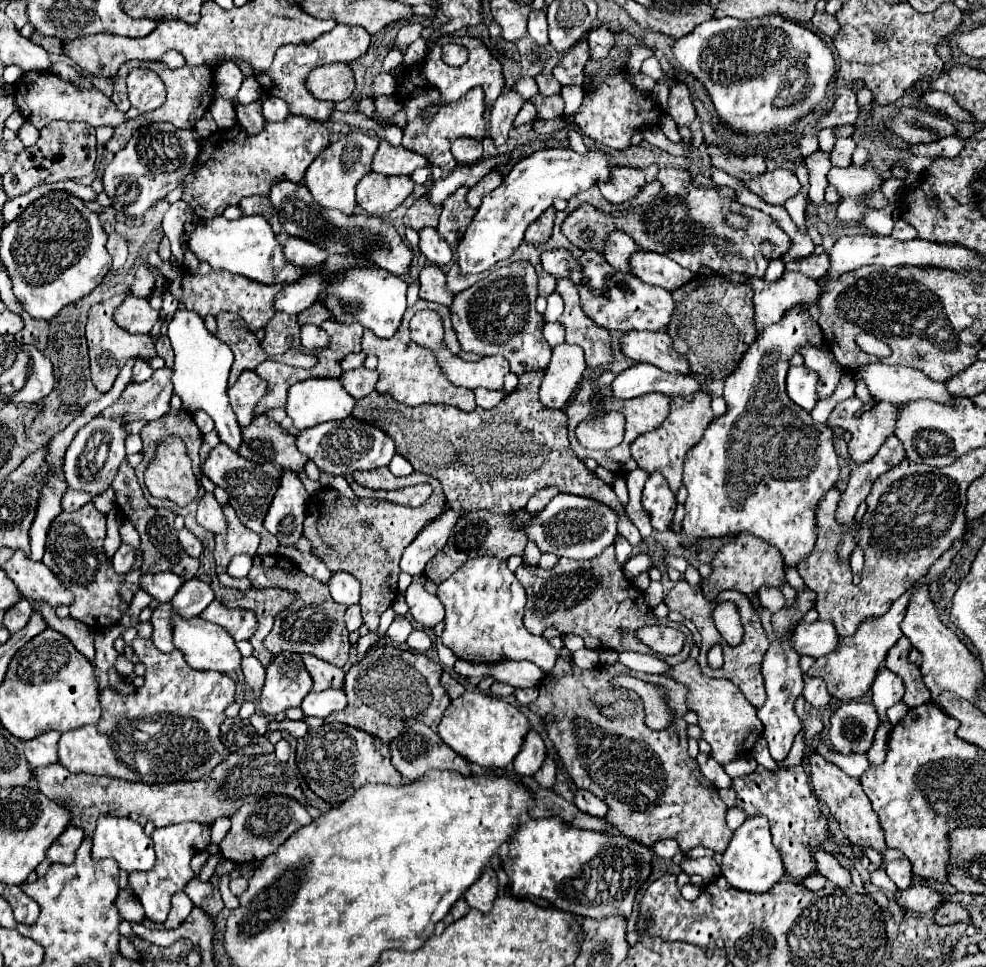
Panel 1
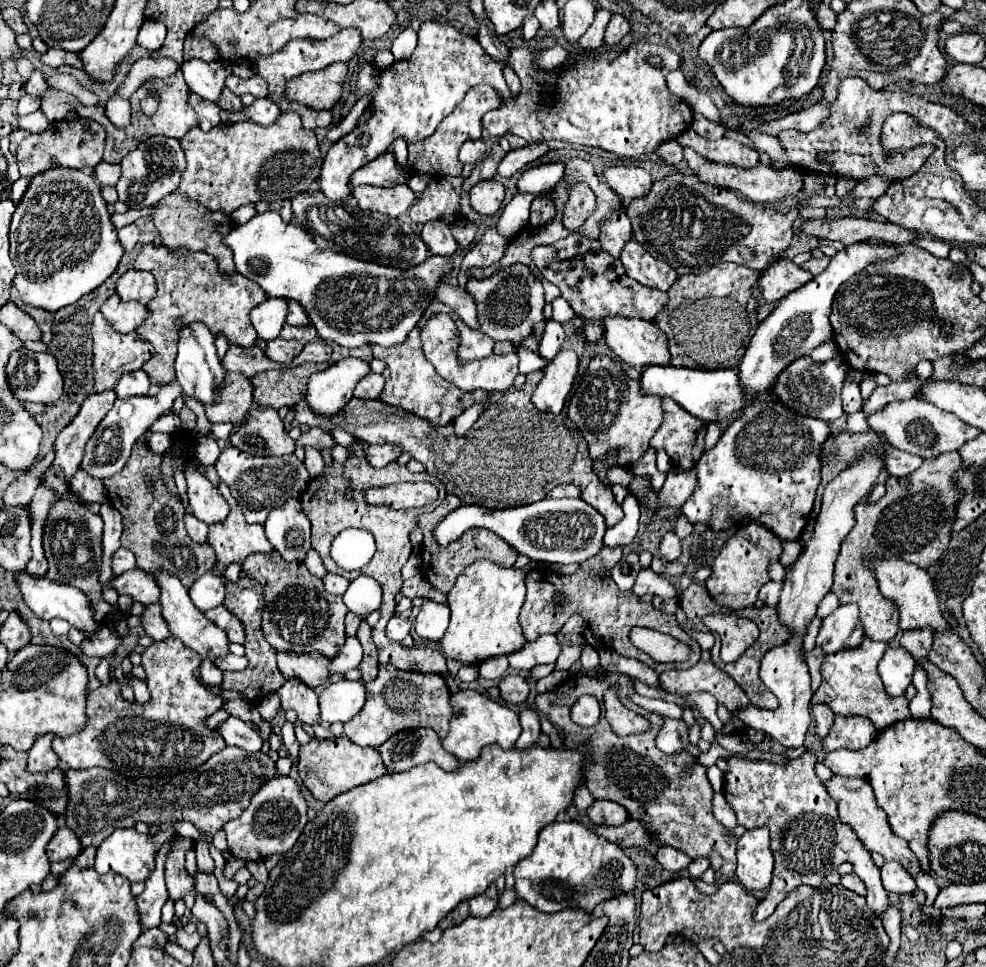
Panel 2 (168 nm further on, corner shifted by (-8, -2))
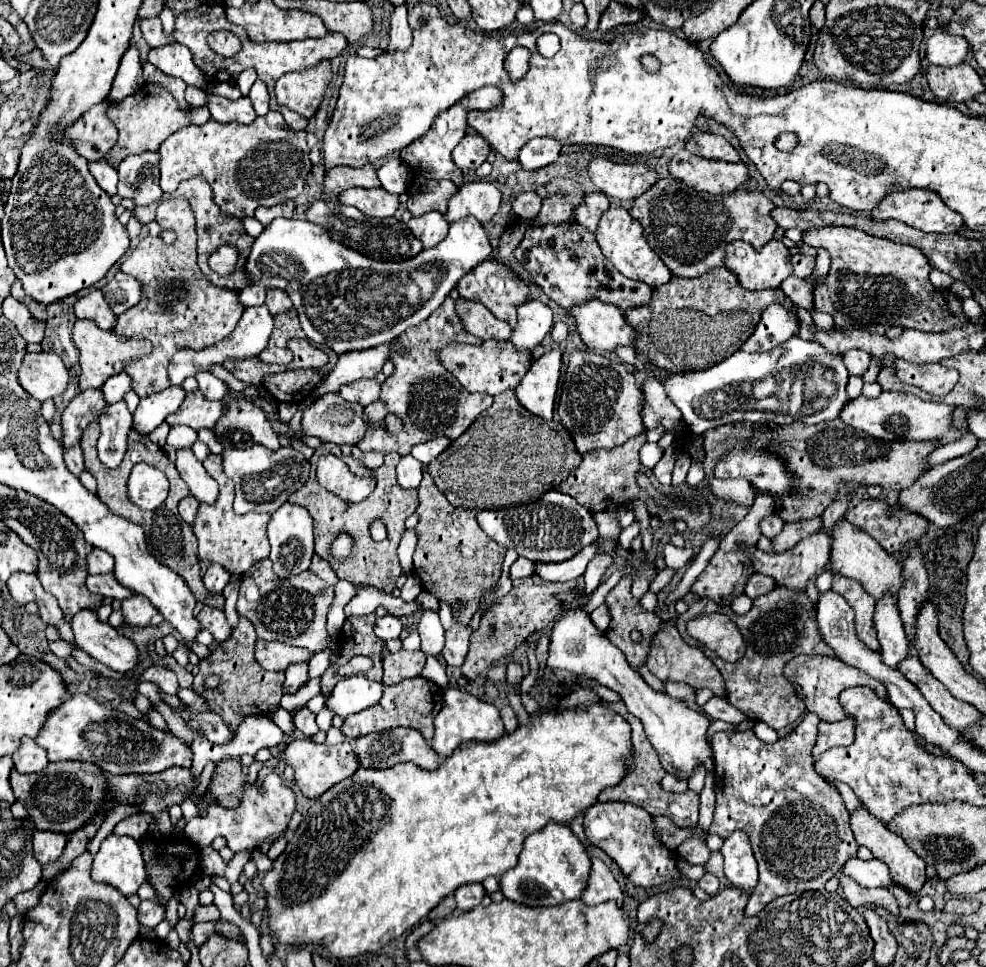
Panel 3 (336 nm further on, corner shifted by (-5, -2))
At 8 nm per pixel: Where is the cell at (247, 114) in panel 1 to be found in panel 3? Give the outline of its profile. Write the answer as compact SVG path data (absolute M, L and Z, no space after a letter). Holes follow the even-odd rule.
M191 86L185 92L185 100L191 106L207 106L209 96L211 96L211 92L205 92L205 90L199 90L199 88L191 88Z

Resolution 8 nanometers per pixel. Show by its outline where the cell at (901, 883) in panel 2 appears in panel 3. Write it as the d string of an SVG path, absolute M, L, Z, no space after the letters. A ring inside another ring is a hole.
M851 858L851 860L847 860L847 864L841 870L843 870L843 874L851 876L865 888L889 888L895 884L887 864L883 864L877 858L867 860L867 862L859 860L859 858Z

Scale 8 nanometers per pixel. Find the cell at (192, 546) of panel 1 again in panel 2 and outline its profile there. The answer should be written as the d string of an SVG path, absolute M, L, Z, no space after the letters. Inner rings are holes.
M184 514L184 524L186 524L186 530L188 530L188 536L194 540L194 542L200 542L204 544L206 542L206 532L208 532L208 526L198 520L194 514Z

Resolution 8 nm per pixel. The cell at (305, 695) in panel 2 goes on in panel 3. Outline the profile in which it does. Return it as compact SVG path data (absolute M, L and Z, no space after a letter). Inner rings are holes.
M299 708L295 712L295 726L305 734L305 736L313 736L319 732L319 726L315 722L315 714L309 708Z

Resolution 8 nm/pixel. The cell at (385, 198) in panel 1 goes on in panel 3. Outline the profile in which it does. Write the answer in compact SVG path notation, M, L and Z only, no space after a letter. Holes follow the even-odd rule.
M349 188L347 192L343 192L339 196L341 204L349 204L359 208L365 216L371 218L387 218L393 216L399 208L399 196L397 194L389 194L383 188Z

